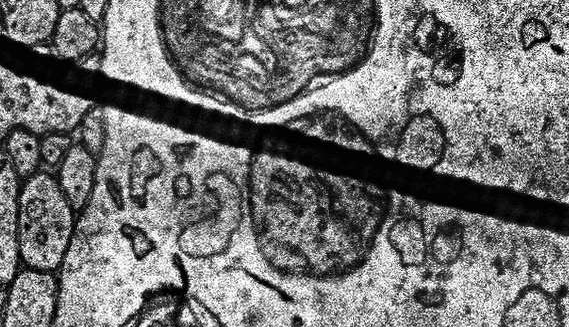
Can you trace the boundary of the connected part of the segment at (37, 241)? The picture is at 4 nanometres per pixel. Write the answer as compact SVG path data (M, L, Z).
M39 169L26 177L21 182L19 189L18 239L21 264L27 269L57 272L62 259L65 258L66 248L70 245L70 239L73 237L75 214L76 211L70 207L66 197L62 194L62 189L58 186L55 174Z

